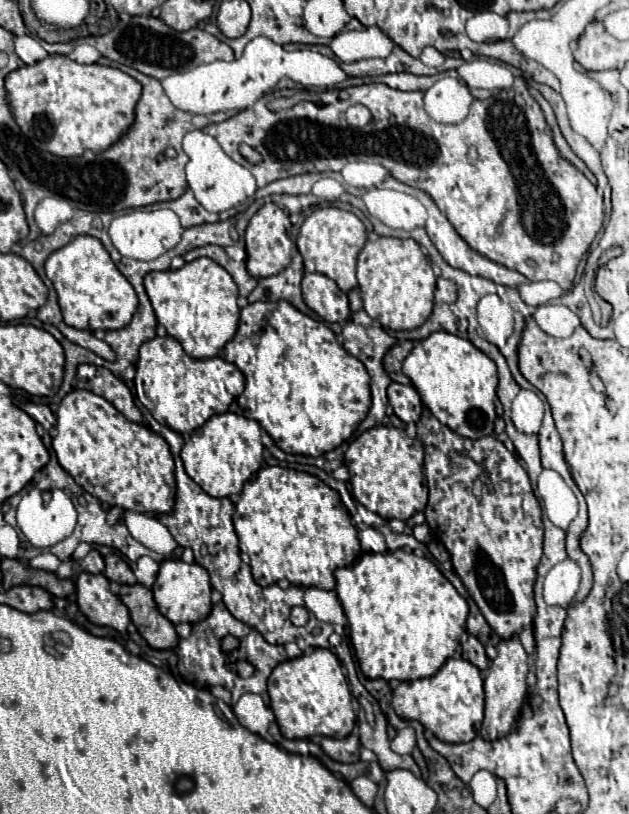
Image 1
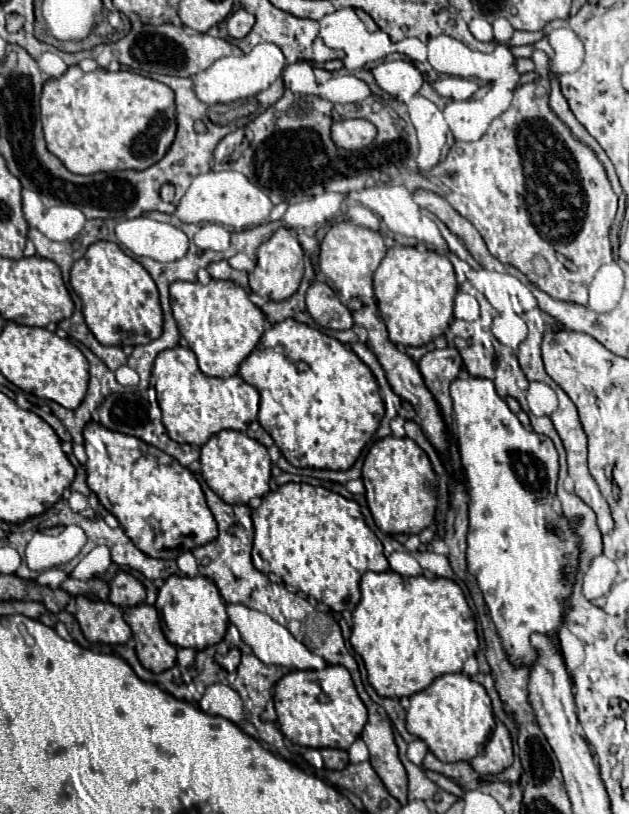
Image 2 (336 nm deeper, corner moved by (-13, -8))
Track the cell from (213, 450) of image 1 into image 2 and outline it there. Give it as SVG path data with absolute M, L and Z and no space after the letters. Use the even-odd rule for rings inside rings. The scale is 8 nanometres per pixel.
M222 430L214 434L202 446L200 464L202 464L202 478L226 504L248 504L252 498L264 496L270 490L272 462L268 450L258 440L242 432Z

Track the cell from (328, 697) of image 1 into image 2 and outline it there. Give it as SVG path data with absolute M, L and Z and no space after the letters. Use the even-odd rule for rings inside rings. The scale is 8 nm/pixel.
M326 666L324 670L296 670L282 680L278 680L274 688L274 708L280 724L280 732L296 746L304 748L340 748L348 750L348 746L360 736L368 712L362 704L350 672L344 666Z

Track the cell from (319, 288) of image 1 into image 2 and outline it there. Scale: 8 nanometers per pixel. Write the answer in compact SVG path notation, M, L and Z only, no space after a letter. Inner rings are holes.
M324 282L310 284L306 292L306 308L322 328L348 330L354 326L350 310L340 302L336 292Z

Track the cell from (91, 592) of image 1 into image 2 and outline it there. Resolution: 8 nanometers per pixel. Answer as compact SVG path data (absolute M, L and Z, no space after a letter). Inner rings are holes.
M84 596L76 598L76 620L90 642L126 644L132 638L122 610L110 602L94 602Z

